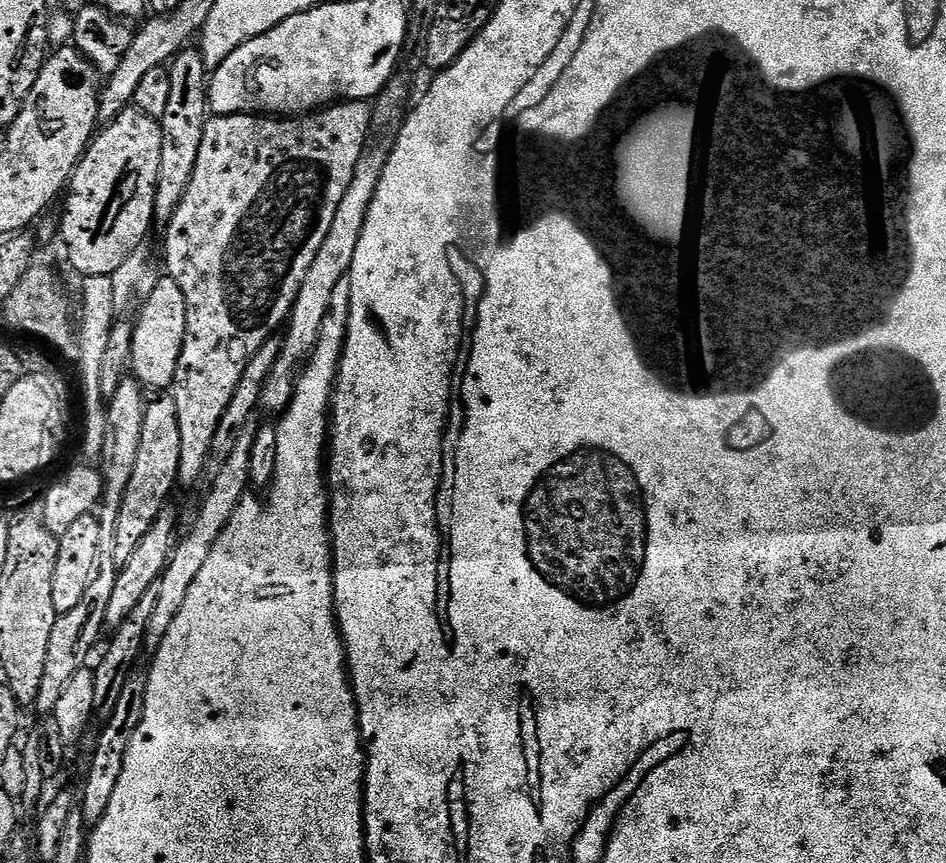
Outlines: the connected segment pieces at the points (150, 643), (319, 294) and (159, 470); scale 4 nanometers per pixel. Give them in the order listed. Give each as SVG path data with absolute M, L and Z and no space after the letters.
M251 431L244 432L242 438L238 438L238 446L234 446L234 454L226 458L226 466L222 466L222 470L218 470L211 477L212 486L208 490L208 497L200 504L200 513L192 524L192 532L186 533L182 538L180 536L178 543L173 547L168 565L158 581L161 593L158 607L155 608L154 615L150 618L150 626L146 630L145 649L159 648L162 638L166 638L166 630L170 630L170 622L178 618L178 610L182 610L182 602L186 602L186 594L190 594L190 586L194 583L194 578L198 578L202 566L206 566L206 558L210 558L210 550L214 550L214 542L218 542L218 534L226 530L226 522L230 522L234 510L249 491L248 467L254 440L255 435Z
M365 147L362 158L358 158L358 166L354 170L350 190L346 190L342 202L338 202L338 214L334 214L330 234L326 234L326 242L322 242L318 254L314 254L314 262L310 262L310 270L306 270L306 278L302 278L302 286L298 290L286 321L288 334L283 335L278 362L274 362L274 370L270 378L266 378L266 386L262 390L260 408L263 411L283 413L292 401L292 395L296 393L296 380L304 371L304 365L307 364L308 359L312 357L312 351L322 330L322 322L326 322L326 314L330 310L330 298L336 296L338 282L346 279L350 266L354 262L354 250L358 250L358 240L362 238L362 226L366 226L368 211L374 202L378 182L382 178L388 161L387 147L372 147Z
M164 394L161 400L147 405L142 424L142 446L138 446L138 462L126 494L122 498L122 510L118 514L116 527L116 563L124 565L149 533L158 514L169 507L172 491L177 491L182 454L182 434L178 430L178 410L171 395Z

